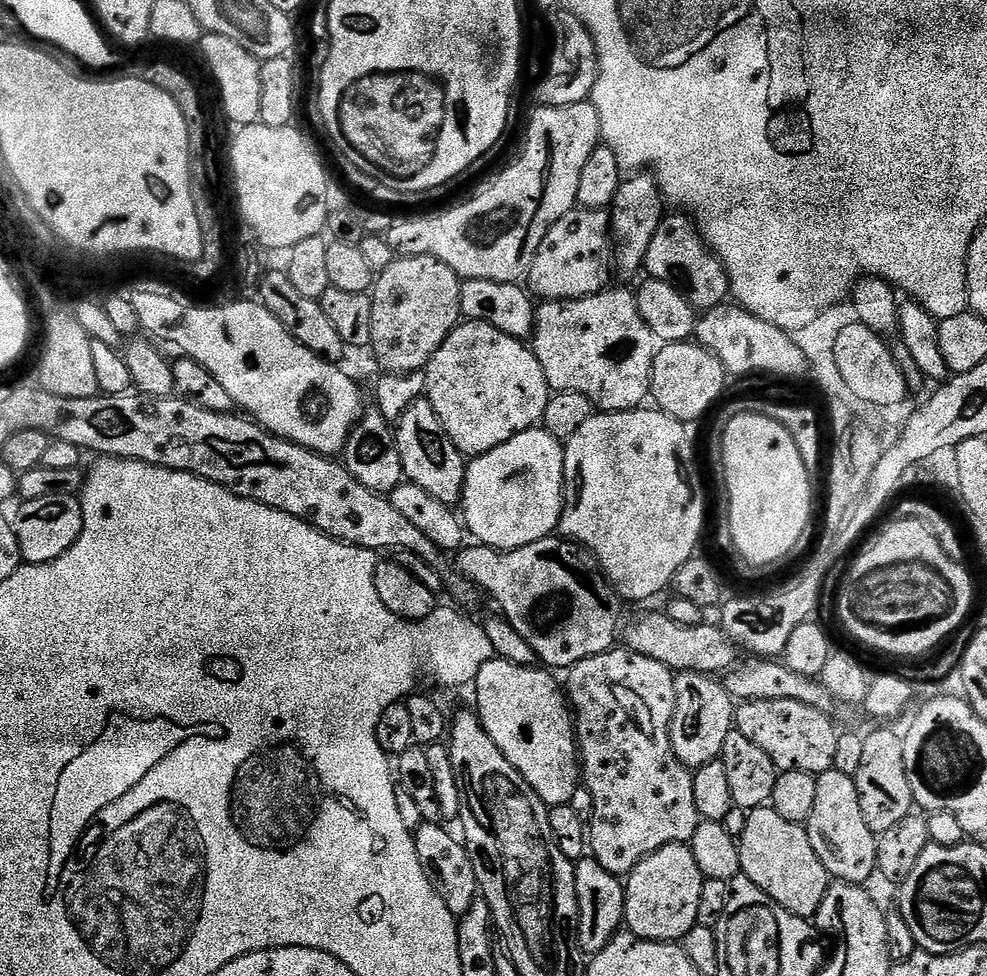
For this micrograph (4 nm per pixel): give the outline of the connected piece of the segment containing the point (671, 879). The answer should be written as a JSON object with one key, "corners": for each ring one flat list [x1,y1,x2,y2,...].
{"corners":[[667,844,662,850,654,850,633,872,628,873,624,885,624,924,627,931,633,932,643,940,683,941,684,936,697,923,698,902,702,898,704,875,698,870,698,862,694,862,694,854,688,844]]}

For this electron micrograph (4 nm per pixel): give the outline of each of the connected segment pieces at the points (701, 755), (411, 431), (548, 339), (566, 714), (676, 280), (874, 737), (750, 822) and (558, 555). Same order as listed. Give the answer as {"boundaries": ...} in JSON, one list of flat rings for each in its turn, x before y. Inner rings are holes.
{"boundaries":[[[703,672,676,676,676,709,672,719,674,754,693,770,720,759,726,734,734,731,734,701,719,679]],[[427,398,414,402,414,406,410,406,410,410,406,410,406,414,402,416,399,424,395,425,394,431,398,454,402,458,405,481,414,486,422,486,422,490,426,490,426,494,434,494,434,498,438,498,438,502,449,506,459,505,464,495,466,457,458,450,458,446,454,446,450,434,446,434,446,426,442,426,432,403]],[[609,286,603,292,577,300,543,301,536,309,536,331,532,334,530,347,552,392,586,394,593,409,600,412,630,412,649,399,658,341,642,314,638,314,635,291]],[[493,658,490,662,486,662,486,666,482,666,482,670,478,670,474,681,474,689,476,688,474,708,486,734,494,738,494,746,498,746,502,754,506,754,506,762,510,762,510,766,514,766,514,770,518,770,518,774,522,774,522,778,530,782,534,794,538,794,538,798,542,798,542,802,549,806,571,804,574,790,582,784,574,713,561,681,559,684,551,675,555,676,540,666,515,664]],[[668,214,658,226,650,250,646,250,643,271,653,280,674,286,697,310,717,308,729,299,728,275,722,262,700,239,695,224,683,214]],[[880,726,877,732,867,733,862,746,862,766,854,777,858,786,858,806,862,806,862,818,874,833,885,832,913,815,914,801,910,790,910,778,906,778,906,754,904,738,898,731,891,732,888,726]],[[770,806,751,809,744,820,744,829,738,832,740,870,758,890,762,890,782,910,790,910,803,920,812,920,822,906,830,887,830,877,822,858,814,854,805,825,786,822]],[[553,534,512,552,504,552,501,548,465,546,455,553,454,560,455,571,466,577,479,591,481,588,492,595,504,619,514,626,514,630,518,630,518,634,522,634,522,638,526,638,526,642,530,642,530,650,534,650,537,661,549,669,571,670,588,656,610,652,617,643,616,635,619,632,621,635,620,619,624,616,625,605,616,589,608,583,608,577,600,569,596,556,574,540]]]}

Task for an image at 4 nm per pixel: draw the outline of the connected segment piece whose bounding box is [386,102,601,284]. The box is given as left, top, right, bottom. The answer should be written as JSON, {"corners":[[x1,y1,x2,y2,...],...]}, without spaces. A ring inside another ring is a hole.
{"corners":[[590,102,535,110,520,157,475,196,443,211,393,219,386,231,393,257,433,256,464,280,486,278,486,282,515,284,527,277,550,226,577,207,582,166,601,143,600,119]]}

